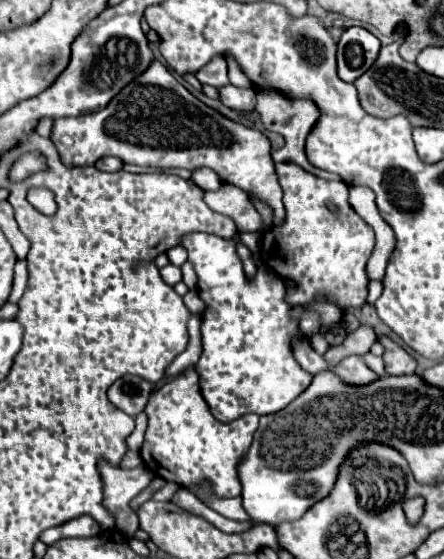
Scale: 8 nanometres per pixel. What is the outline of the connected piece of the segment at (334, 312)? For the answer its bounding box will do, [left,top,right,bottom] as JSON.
[262,162,374,326]

